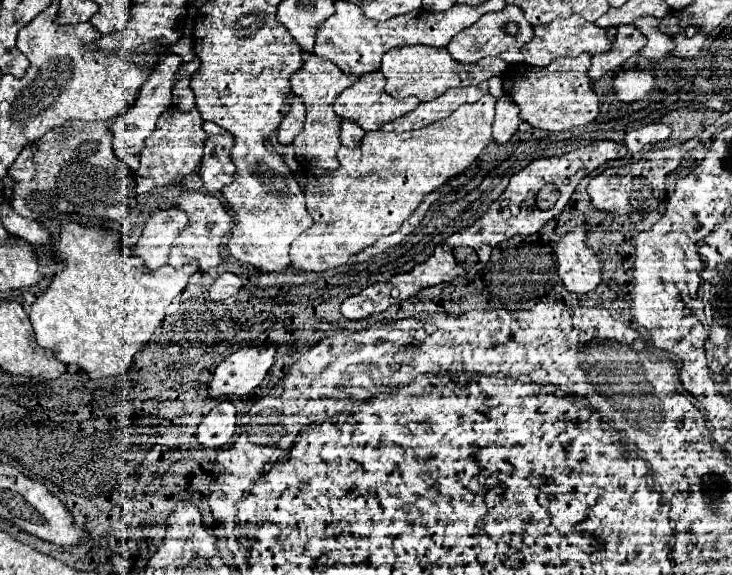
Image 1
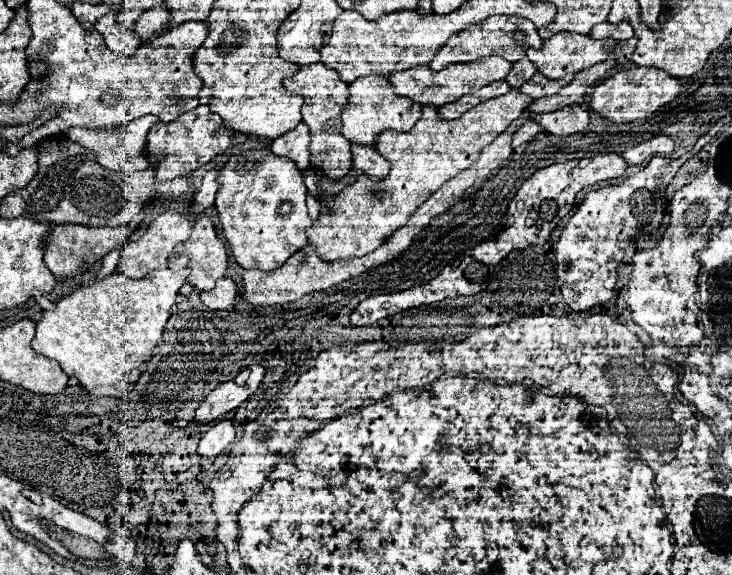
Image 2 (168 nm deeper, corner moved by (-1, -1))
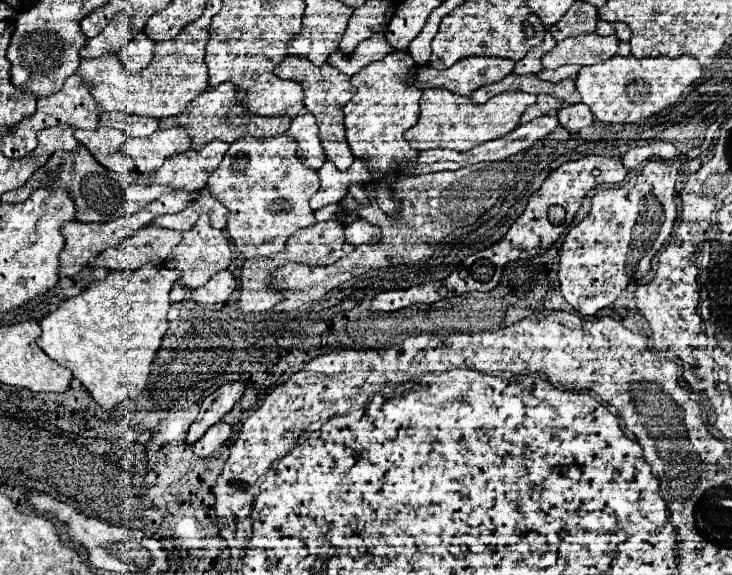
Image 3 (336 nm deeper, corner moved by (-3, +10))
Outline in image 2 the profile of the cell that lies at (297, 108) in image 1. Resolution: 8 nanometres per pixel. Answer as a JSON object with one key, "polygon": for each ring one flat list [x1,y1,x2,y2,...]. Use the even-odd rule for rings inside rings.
{"polygon":[[301,122,295,130,279,136,273,140,271,144,271,150,277,154,277,156,287,156,291,158,299,170,309,170,311,168,311,152,309,152,309,142,311,142,311,136,309,136,309,128]]}

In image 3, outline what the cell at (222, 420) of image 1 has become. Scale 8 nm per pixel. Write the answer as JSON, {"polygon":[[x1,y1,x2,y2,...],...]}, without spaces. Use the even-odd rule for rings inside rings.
{"polygon":[[219,421,215,423,213,427,207,429,207,433,193,445,193,451,199,455,199,457,207,457,211,455,215,449,219,449,231,435,231,425,225,423,225,421]]}

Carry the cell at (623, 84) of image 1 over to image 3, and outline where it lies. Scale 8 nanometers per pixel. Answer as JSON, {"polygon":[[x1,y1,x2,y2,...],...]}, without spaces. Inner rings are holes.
{"polygon":[[633,55,627,57,611,57,603,63,583,67,577,75,577,91,581,93,581,101,591,107,597,121,603,123,639,123,665,107,677,103,681,93,703,75,703,67,693,57,645,57,637,59]]}

